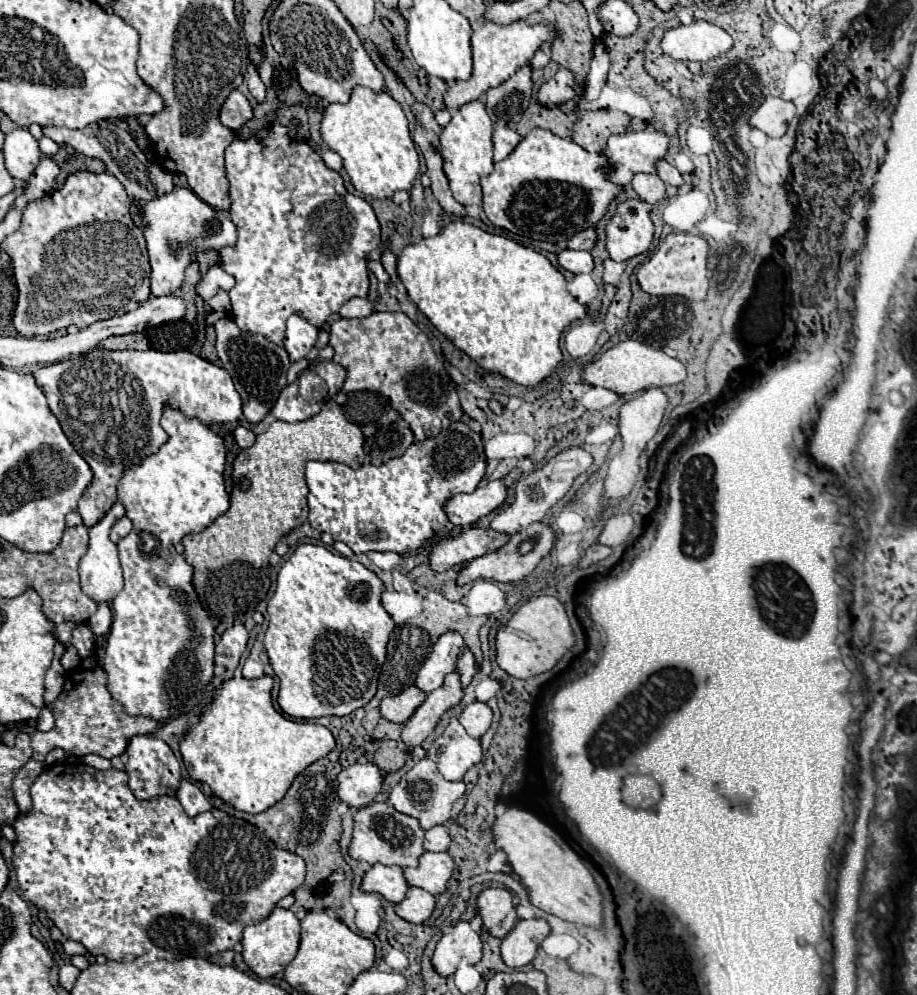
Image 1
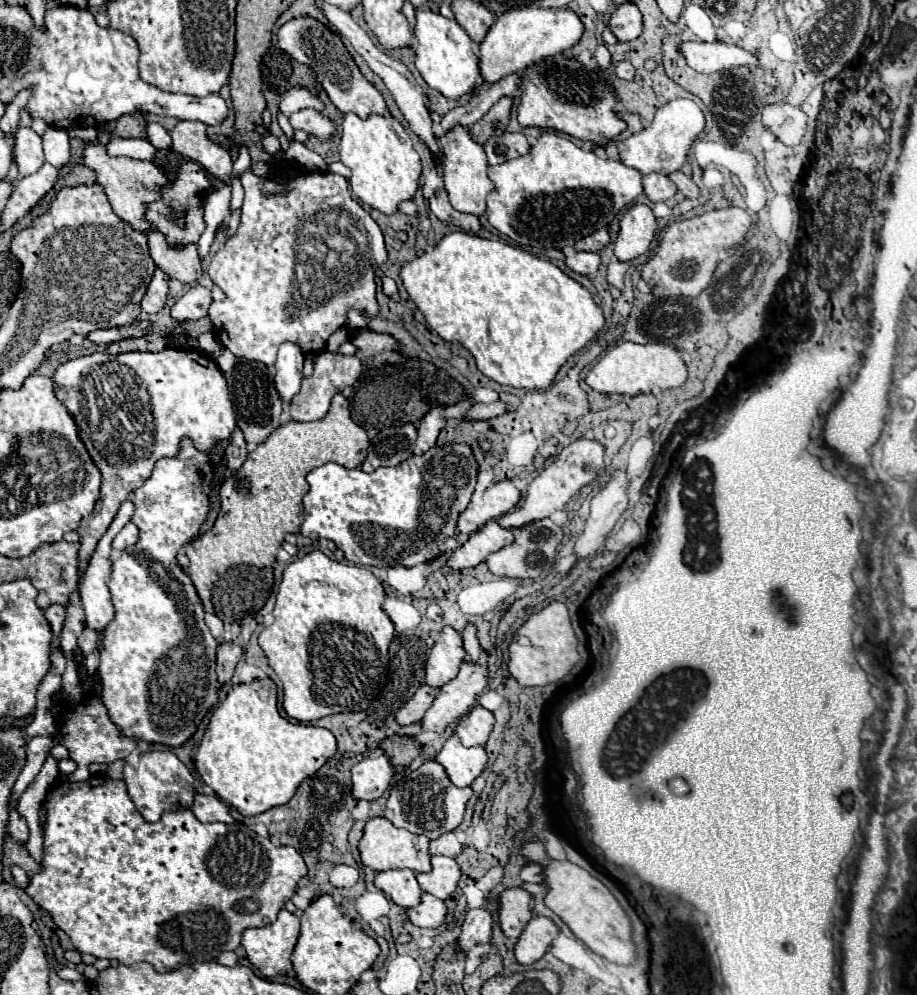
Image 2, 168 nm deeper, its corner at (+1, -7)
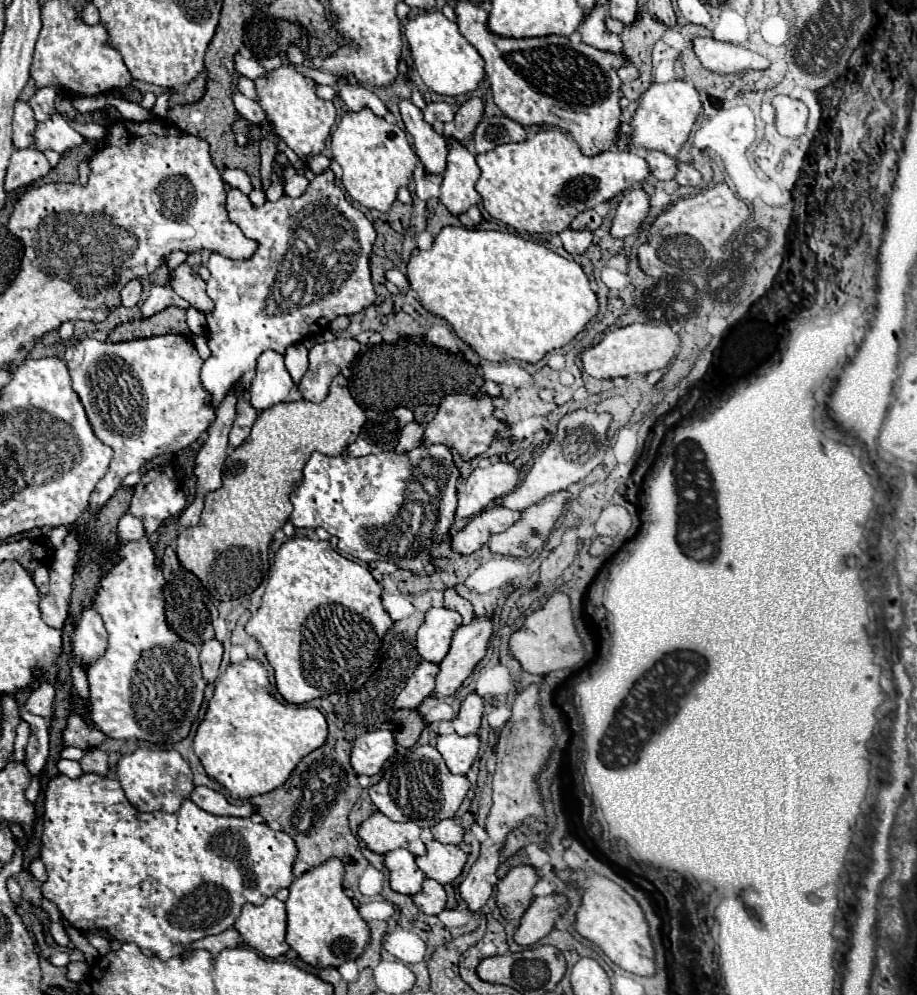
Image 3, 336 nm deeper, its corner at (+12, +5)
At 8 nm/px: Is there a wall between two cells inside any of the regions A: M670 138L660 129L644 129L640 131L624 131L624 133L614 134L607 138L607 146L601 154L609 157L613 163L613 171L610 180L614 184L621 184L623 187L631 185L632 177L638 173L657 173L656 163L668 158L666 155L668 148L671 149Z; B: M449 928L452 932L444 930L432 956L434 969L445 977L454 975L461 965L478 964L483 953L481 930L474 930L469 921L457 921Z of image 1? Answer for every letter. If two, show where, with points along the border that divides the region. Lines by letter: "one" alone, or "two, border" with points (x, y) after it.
A: one
B: one

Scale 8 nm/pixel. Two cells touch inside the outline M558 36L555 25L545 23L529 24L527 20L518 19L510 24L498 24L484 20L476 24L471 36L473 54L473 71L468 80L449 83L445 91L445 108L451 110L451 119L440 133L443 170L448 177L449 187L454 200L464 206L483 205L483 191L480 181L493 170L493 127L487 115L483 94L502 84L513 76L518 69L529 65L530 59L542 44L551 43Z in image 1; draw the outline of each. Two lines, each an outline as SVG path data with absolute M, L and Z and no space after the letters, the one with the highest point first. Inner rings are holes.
M518 19L510 24L498 24L494 21L484 20L476 24L471 36L471 51L473 54L473 71L468 80L458 80L449 83L445 91L445 108L457 109L468 102L482 100L483 94L502 84L504 80L513 76L518 69L529 65L530 59L542 44L551 43L558 36L555 25L545 23L529 24L527 20Z
M472 101L451 112L451 119L440 133L443 170L448 177L454 200L464 206L483 205L480 181L493 170L493 127L487 115L485 101Z

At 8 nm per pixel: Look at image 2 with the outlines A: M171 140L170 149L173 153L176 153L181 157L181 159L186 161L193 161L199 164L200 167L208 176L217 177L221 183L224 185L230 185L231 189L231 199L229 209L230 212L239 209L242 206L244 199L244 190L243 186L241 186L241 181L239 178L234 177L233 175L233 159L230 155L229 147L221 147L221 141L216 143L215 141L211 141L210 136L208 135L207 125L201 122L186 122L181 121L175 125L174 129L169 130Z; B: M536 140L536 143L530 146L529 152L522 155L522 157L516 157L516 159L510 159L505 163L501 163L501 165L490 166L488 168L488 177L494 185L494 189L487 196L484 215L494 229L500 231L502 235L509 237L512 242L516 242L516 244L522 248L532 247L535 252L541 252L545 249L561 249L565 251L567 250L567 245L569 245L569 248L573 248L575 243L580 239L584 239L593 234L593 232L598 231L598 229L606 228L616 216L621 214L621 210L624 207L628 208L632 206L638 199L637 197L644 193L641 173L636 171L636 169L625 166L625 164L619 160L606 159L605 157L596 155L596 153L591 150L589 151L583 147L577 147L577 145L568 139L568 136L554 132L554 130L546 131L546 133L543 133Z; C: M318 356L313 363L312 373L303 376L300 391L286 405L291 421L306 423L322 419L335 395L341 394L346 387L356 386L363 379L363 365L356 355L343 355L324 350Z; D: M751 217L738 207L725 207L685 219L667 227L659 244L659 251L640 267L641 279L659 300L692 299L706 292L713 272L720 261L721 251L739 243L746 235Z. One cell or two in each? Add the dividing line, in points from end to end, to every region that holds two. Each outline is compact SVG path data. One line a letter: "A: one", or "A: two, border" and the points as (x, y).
A: one
B: one
C: one
D: one

